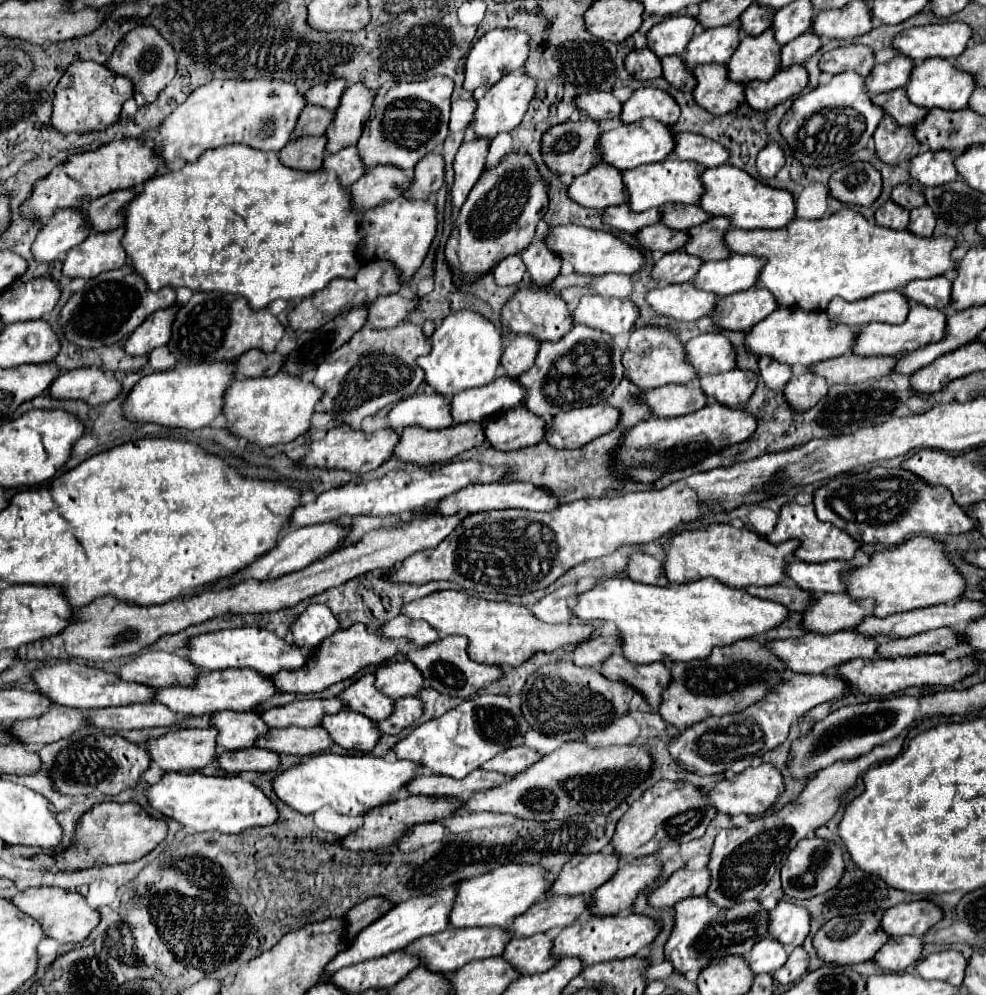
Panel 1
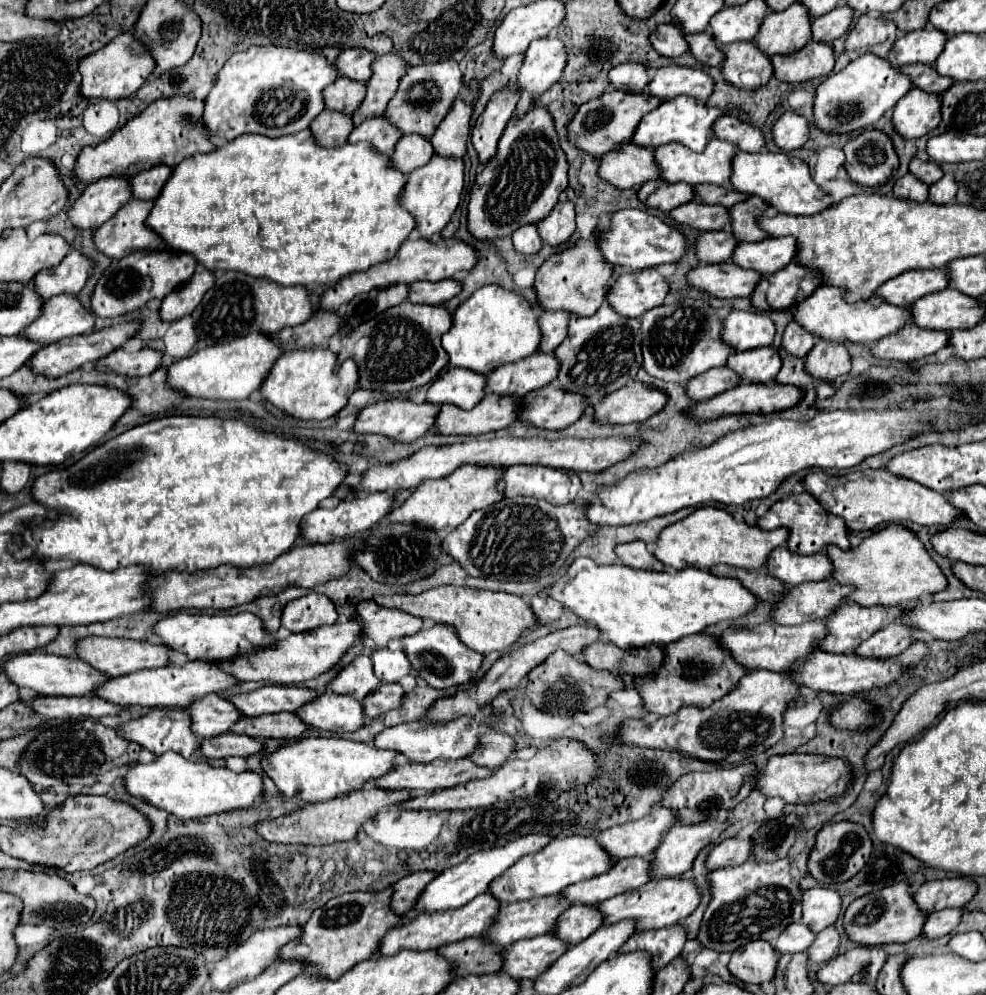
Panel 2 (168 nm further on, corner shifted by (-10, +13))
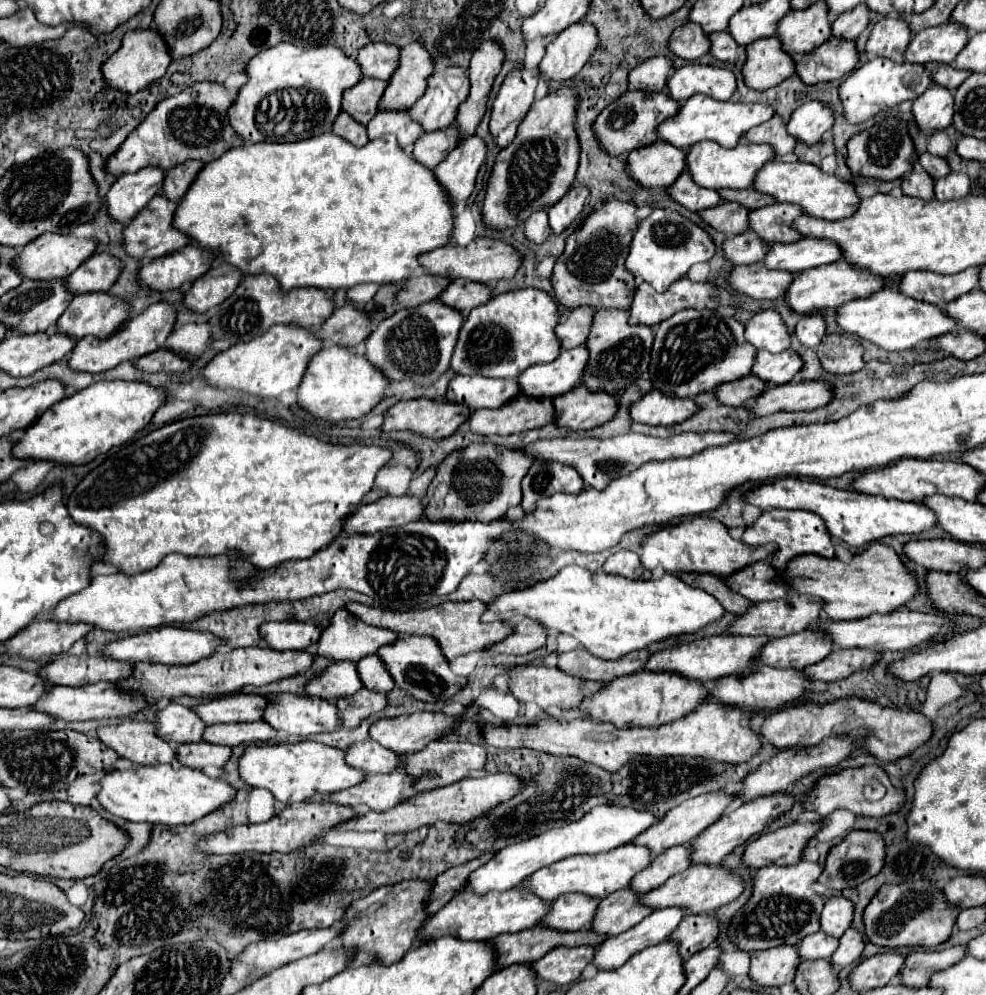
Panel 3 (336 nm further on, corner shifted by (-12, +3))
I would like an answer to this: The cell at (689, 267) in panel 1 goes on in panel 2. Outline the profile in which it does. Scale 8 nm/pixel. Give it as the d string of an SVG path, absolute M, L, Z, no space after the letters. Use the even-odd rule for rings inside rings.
M707 231L701 233L695 241L695 255L699 263L723 263L731 257L737 241L727 231Z

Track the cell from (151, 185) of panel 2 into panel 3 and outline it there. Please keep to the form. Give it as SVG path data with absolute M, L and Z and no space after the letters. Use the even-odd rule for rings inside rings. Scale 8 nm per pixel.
M185 161L183 165L173 167L171 171L167 171L161 193L169 195L169 199L181 199L203 167L205 167L205 161Z

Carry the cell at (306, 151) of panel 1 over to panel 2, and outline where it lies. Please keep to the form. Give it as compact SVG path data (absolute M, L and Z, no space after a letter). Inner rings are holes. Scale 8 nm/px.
M325 109L323 113L319 113L319 117L315 117L315 121L311 121L309 129L319 147L341 147L343 143L347 143L353 121L349 115Z

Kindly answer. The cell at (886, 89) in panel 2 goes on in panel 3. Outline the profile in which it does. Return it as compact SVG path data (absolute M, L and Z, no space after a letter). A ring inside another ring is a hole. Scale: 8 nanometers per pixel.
M871 59L863 63L855 73L847 75L839 87L841 103L845 107L845 115L851 123L865 121L889 105L899 105L907 99L917 99L931 85L931 75L925 71L925 65L919 63L895 63L891 59Z

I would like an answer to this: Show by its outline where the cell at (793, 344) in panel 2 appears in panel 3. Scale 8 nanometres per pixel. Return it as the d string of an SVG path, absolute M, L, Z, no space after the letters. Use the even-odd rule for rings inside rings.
M813 313L813 315L803 315L795 327L795 335L797 339L805 345L805 347L817 347L825 335L827 323L823 319L821 313Z

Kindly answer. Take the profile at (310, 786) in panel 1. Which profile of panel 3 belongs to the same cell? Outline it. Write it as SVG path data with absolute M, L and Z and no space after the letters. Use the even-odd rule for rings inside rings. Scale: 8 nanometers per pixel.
M261 743L249 745L239 759L239 775L249 787L261 787L285 805L305 801L317 793L337 793L349 789L363 779L363 773L345 763L345 751L317 743Z

